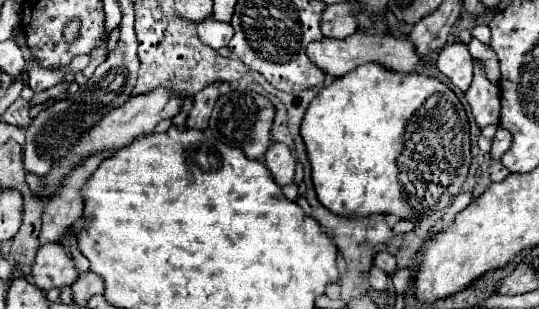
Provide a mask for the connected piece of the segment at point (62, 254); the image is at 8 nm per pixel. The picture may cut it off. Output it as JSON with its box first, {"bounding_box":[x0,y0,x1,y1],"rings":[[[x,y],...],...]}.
{"bounding_box":[31,244,77,292],"rings":[[[47,244],[39,248],[31,276],[33,284],[39,290],[47,292],[51,288],[73,286],[73,282],[77,280],[77,270],[61,244]]]}

